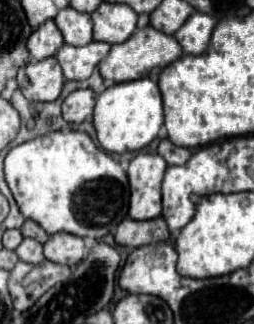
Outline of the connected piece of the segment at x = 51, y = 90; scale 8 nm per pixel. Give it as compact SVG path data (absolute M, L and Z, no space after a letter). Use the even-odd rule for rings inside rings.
M55 57L31 61L17 75L19 89L29 101L55 101L65 83L61 67Z

